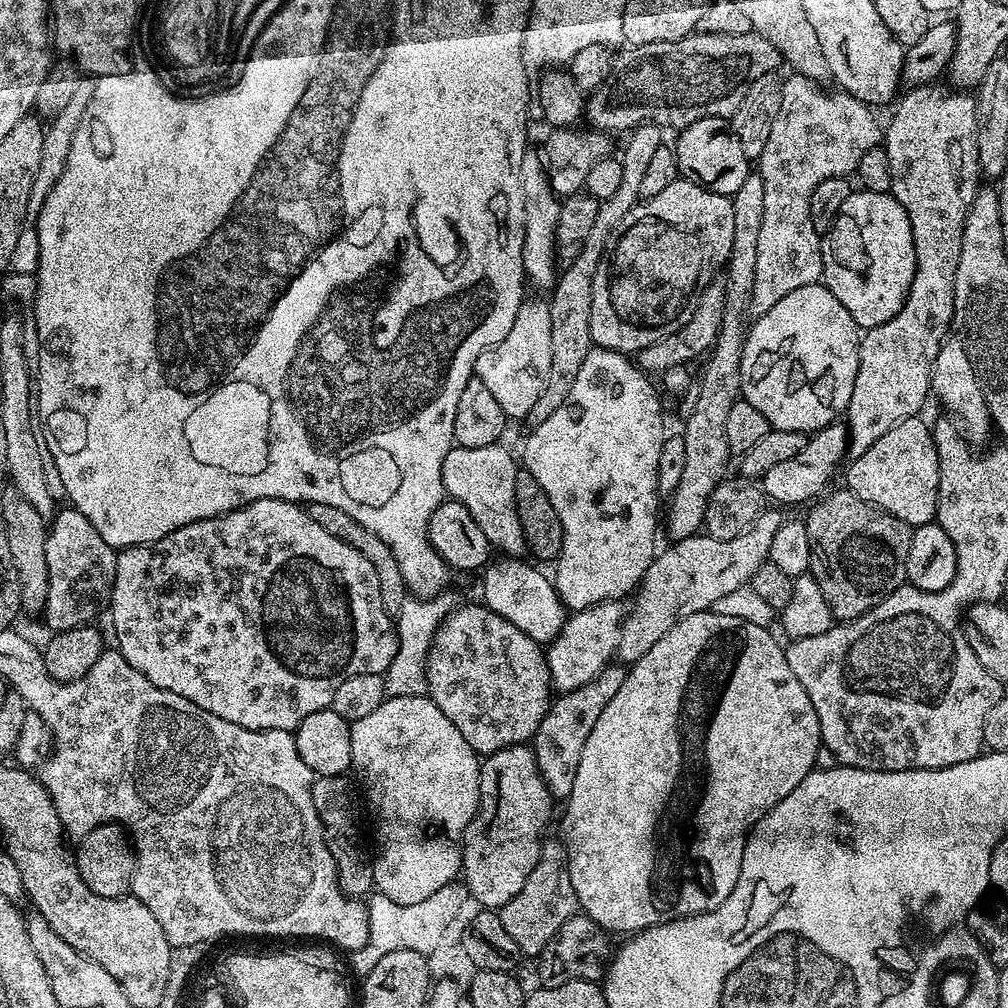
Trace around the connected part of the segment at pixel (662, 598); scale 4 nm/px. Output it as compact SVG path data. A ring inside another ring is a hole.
M766 510L747 532L738 534L738 538L719 540L707 534L697 534L669 543L665 552L664 549L657 551L652 565L646 570L634 593L636 601L633 602L632 608L630 604L630 611L625 615L624 624L620 627L615 659L628 666L635 664L638 658L642 658L642 654L646 654L646 650L650 650L650 646L654 646L654 642L658 642L658 638L662 638L662 634L666 634L666 630L670 630L670 626L674 626L690 614L715 609L722 594L730 594L733 590L751 585L754 570L758 570L758 566L762 566L768 560L770 542L774 542L774 534L778 534L781 523L782 516L772 510Z

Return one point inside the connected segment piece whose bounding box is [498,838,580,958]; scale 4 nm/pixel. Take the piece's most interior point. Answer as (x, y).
(547, 900)

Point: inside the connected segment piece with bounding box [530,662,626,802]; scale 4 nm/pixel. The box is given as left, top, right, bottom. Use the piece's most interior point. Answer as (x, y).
(557, 744)

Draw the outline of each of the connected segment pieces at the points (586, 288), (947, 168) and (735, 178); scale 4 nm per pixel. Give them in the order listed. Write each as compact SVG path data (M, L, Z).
M640 124L627 133L628 141L624 144L624 153L618 156L622 166L622 183L612 198L599 201L598 218L594 218L594 226L590 229L590 238L586 238L586 246L582 246L582 254L567 265L568 268L559 273L556 283L550 292L550 374L546 374L546 386L542 394L538 394L538 402L534 402L534 410L526 417L529 425L535 426L546 422L562 402L566 402L566 394L570 394L574 386L574 378L578 378L578 370L586 354L594 345L590 334L590 302L594 302L594 274L600 265L604 247L613 228L630 214L630 210L641 199L642 181L654 153L665 147L665 133L659 124Z
M939 83L923 84L920 88L911 87L895 101L896 117L893 118L882 132L882 147L886 158L890 158L890 178L892 179L891 193L898 202L902 202L902 210L910 218L910 230L914 234L914 258L916 259L916 269L914 270L914 282L910 282L910 290L906 294L906 302L890 322L882 322L882 326L874 326L867 329L860 338L860 353L858 354L858 374L854 378L854 394L850 394L848 411L846 413L846 427L848 429L848 456L855 458L866 454L886 430L898 426L898 422L906 422L906 418L920 416L920 407L924 404L924 399L929 399L932 386L932 367L934 358L938 350L943 346L950 329L953 327L952 315L954 314L954 278L958 274L958 254L962 254L962 230L966 222L966 214L974 202L976 193L982 187L982 173L978 162L978 138L976 137L976 98L964 90L953 90L945 86L940 88Z
M722 116L702 118L679 129L674 143L678 173L683 179L694 182L714 194L733 196L750 175L750 161L742 154L742 142L732 133L729 121Z

